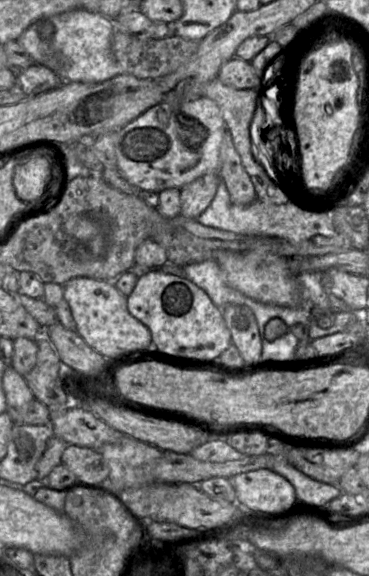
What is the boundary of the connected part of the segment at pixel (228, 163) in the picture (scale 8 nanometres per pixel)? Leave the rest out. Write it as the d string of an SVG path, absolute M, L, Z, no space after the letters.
M227 126L220 146L218 175L236 204L247 205L257 199L254 185L242 165Z

